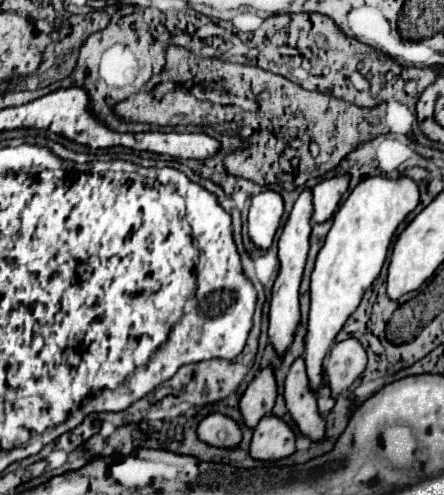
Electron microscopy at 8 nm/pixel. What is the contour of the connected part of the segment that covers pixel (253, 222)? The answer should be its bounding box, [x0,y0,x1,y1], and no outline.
[249,190,283,248]

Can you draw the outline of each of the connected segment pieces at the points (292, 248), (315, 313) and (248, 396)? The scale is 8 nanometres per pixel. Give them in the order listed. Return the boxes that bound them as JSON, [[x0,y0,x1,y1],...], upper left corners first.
[[269,188,313,356],[303,176,419,412],[239,366,277,428]]

